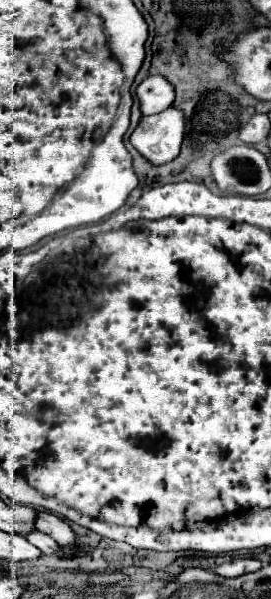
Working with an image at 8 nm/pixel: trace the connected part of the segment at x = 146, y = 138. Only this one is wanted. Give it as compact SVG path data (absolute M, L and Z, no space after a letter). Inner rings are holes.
M175 107L143 117L131 133L131 145L155 167L173 161L185 133L185 117Z

